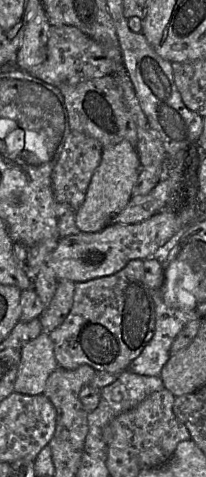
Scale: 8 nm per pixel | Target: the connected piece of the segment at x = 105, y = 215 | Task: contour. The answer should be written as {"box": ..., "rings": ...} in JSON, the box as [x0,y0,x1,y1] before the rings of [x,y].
{"box":[75,140,141,232],"rings":[[[123,140],[118,144],[104,148],[101,163],[94,172],[86,199],[76,211],[75,223],[81,232],[99,232],[127,206],[133,197],[132,190],[138,180],[141,167],[136,148],[129,141]]]}

